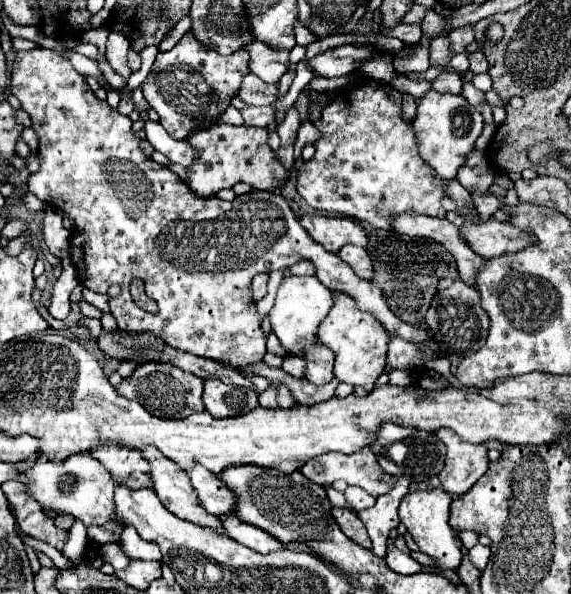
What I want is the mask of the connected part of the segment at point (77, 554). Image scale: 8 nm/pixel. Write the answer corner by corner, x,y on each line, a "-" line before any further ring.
78,521
72,525
70,533
68,533
68,541
62,547
64,551
60,551
64,557
72,559
74,565
82,565
84,563
84,551
88,545
88,537
86,537
86,527
82,527

